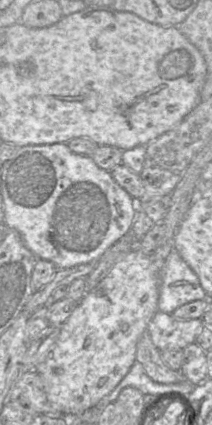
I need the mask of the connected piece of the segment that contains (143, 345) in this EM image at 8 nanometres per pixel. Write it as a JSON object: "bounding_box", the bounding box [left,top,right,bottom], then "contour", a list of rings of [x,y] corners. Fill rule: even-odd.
{"bounding_box":[136,330,185,384],"contour":[[[146,330],[137,343],[136,361],[140,362],[147,375],[160,384],[176,384],[185,380],[180,370],[174,371],[162,360],[160,350],[151,340]]]}

